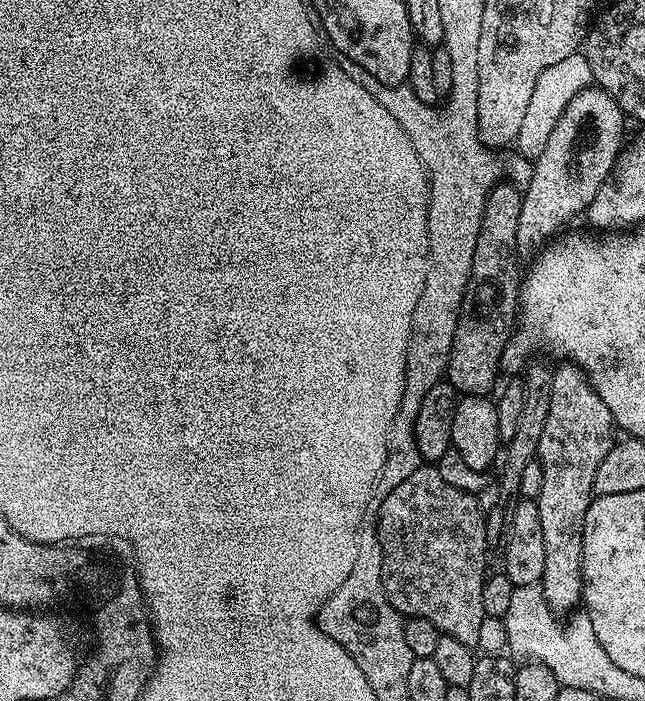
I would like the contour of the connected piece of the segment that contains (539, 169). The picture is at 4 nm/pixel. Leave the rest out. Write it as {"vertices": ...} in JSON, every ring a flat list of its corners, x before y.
{"vertices":[[599,86,582,89,569,102,562,118,558,120,558,126,554,126,542,154,537,156,532,164,532,175,522,192,522,215,518,222,518,250,521,257,535,257,545,244,549,243,561,229,568,226,563,224,570,223,579,212,580,215,587,213,590,202,594,202,594,194,598,194,602,182,606,182,606,178,612,173,620,149,626,143,624,123,626,117,618,102,614,102,612,95]]}

